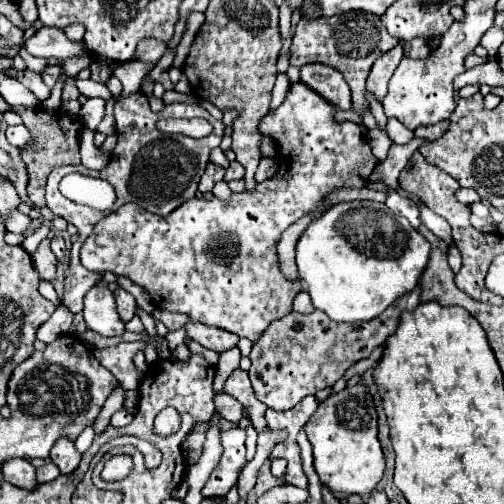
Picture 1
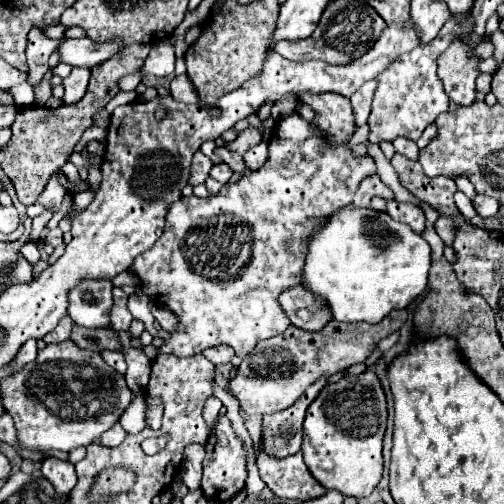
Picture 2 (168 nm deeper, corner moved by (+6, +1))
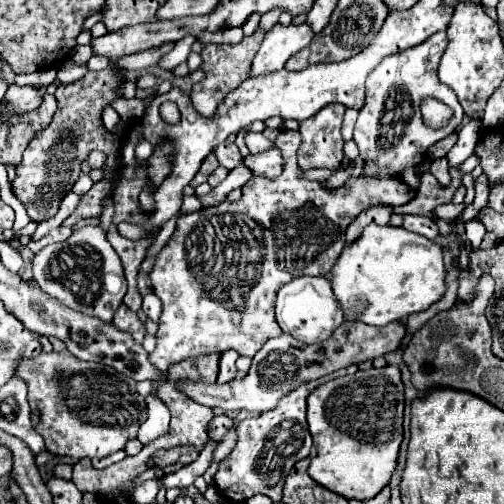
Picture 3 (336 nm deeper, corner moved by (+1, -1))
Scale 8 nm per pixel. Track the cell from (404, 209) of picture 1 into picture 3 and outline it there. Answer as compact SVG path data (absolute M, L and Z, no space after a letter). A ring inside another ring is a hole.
M405 214L403 216L403 228L405 230L411 230L411 232L417 232L429 240L435 240L439 230L437 230L437 224L431 220L431 218L425 218L425 216L415 216L415 214Z

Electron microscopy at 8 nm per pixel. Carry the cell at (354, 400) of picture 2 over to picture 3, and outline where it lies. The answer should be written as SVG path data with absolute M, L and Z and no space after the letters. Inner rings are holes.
M399 368L357 370L353 376L321 384L307 400L307 424L313 436L309 476L343 498L373 498L389 484L403 440L403 382Z

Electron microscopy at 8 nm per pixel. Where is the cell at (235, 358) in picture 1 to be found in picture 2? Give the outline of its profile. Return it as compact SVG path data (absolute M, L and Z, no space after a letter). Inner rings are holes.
M214 396L206 402L206 406L204 406L204 418L206 418L208 424L212 424L218 418L218 410L220 408L222 408L222 402L218 398L214 398Z

